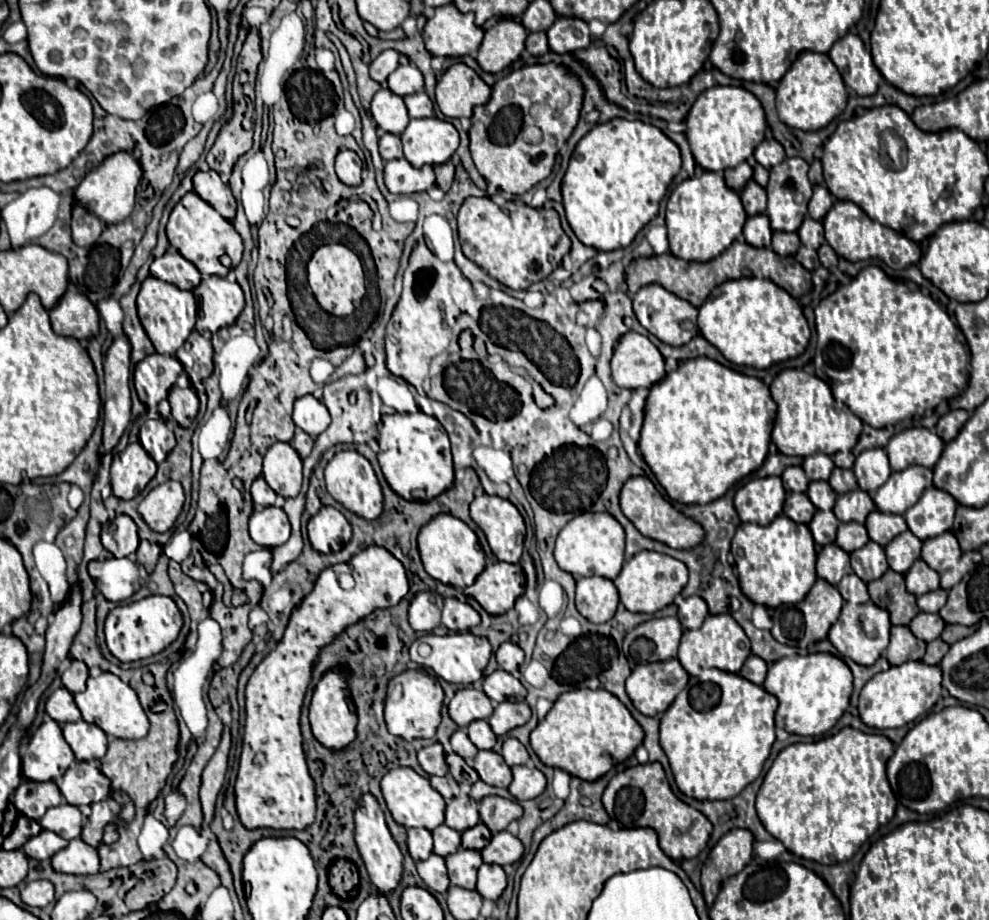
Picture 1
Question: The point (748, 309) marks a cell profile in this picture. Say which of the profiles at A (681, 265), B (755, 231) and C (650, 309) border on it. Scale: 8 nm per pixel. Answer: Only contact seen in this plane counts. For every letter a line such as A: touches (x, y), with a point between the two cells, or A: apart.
A: touches (751, 276)
B: apart
C: touches (697, 322)

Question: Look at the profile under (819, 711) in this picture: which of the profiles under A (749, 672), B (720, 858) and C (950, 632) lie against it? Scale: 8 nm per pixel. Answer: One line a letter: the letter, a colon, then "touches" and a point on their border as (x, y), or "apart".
A: touches (766, 674)
B: apart
C: apart

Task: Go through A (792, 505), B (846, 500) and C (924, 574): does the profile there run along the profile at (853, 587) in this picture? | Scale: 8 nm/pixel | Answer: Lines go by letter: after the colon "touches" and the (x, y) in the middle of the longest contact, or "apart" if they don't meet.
A: apart
B: apart
C: apart

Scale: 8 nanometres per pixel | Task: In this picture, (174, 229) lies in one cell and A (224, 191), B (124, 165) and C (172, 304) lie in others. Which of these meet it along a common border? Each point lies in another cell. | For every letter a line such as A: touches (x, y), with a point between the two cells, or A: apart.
A: touches (211, 205)
B: apart
C: apart

